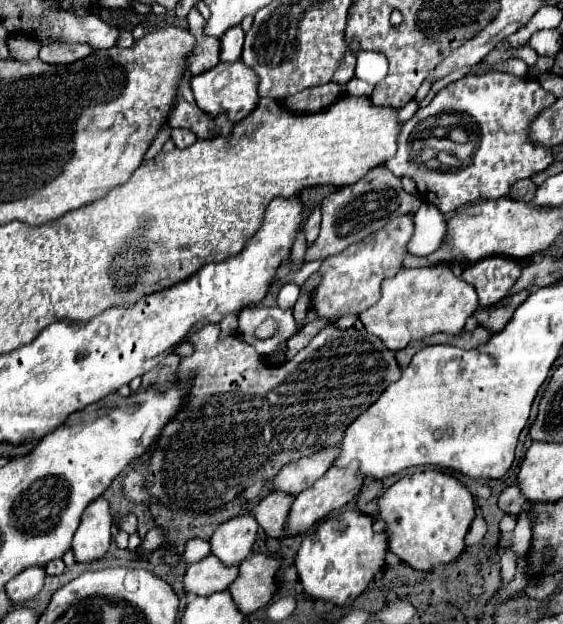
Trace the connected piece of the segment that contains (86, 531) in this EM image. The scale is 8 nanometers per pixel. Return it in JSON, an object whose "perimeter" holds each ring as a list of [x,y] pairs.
{"perimeter":[[[99,497],[87,505],[81,515],[81,525],[73,537],[73,551],[79,563],[101,559],[111,545],[111,523],[107,499]]]}

